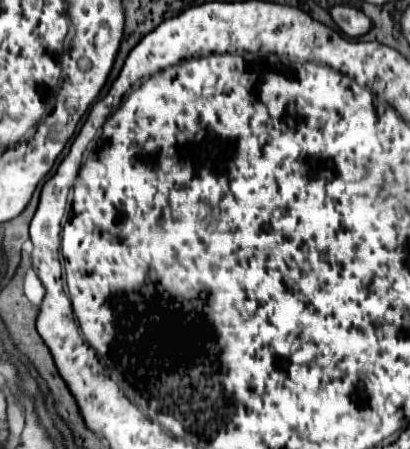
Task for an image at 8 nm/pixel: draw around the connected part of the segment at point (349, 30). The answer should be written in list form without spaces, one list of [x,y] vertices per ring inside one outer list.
[[[336,5],[330,9],[330,17],[340,27],[340,31],[348,37],[360,37],[370,29],[370,19],[354,7]]]

